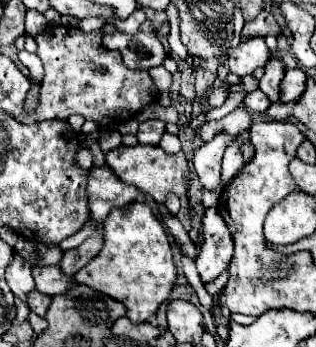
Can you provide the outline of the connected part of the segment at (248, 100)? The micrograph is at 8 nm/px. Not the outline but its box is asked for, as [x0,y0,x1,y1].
[243,89,269,113]

